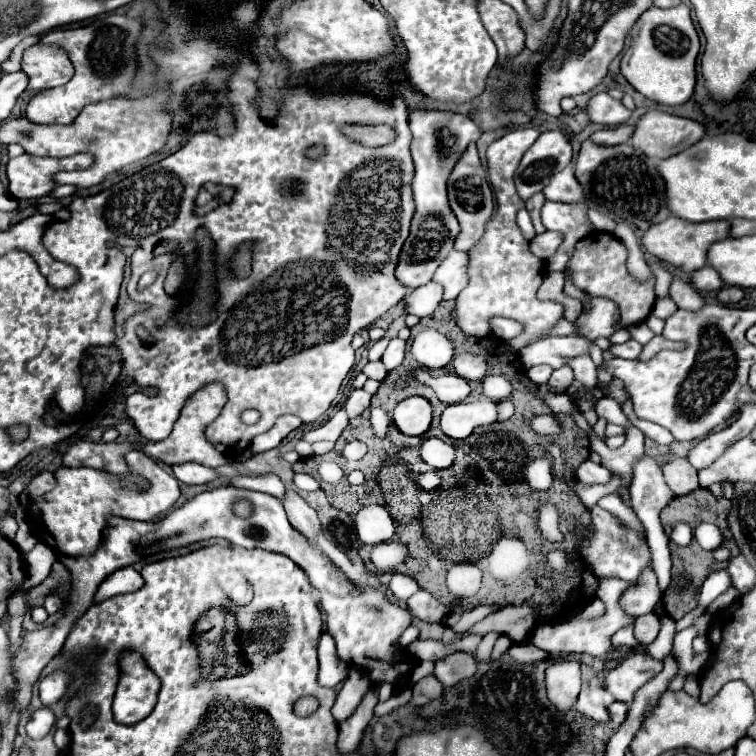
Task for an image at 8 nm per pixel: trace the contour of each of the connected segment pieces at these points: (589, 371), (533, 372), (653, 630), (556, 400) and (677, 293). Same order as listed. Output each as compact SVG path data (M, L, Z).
M578 356L570 362L570 368L574 370L574 378L578 382L582 382L588 388L594 388L598 384L598 376L596 376L596 364L592 362L590 356Z
M542 364L542 366L532 366L532 368L528 370L528 378L530 378L532 382L536 382L536 384L544 384L544 382L548 382L552 370L554 370L554 368L544 366L544 364Z
M654 612L637 617L634 634L641 645L648 645L656 639L661 629L661 620L658 617L660 616Z
M558 394L558 396L550 396L544 400L552 412L556 414L570 414L576 424L582 428L585 432L589 432L592 428L581 414L581 412L574 406L574 400L568 396L568 394Z
M674 276L672 278L670 298L678 304L678 308L686 308L686 310L698 310L704 304L700 292L692 286L692 282L690 280L684 280L680 276Z

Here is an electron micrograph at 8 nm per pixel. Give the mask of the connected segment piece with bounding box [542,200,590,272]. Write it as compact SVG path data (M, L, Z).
M548 200L542 208L542 222L548 230L558 230L564 234L564 242L560 244L556 254L546 261L548 271L563 271L575 251L580 238L588 234L588 214L586 204L564 204Z

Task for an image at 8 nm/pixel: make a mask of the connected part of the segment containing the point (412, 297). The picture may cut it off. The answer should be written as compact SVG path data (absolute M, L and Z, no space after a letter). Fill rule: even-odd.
M428 282L420 288L414 288L406 298L404 298L404 306L408 314L416 314L420 318L434 314L434 310L438 308L440 300L442 300L442 286L438 282Z

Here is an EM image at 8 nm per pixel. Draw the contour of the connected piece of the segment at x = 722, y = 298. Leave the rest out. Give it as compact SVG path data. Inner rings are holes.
M724 286L716 296L720 304L736 304L742 298L744 298L744 288L738 288L738 286Z

